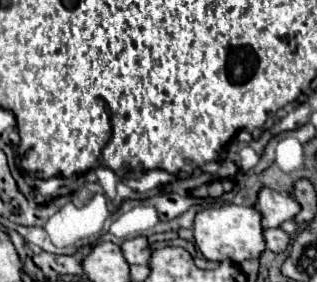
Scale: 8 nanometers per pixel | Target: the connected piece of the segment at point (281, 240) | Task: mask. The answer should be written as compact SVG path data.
M267 228L267 230L263 230L263 238L265 238L267 250L271 250L275 254L285 252L285 248L289 244L289 234L285 234L281 228Z

